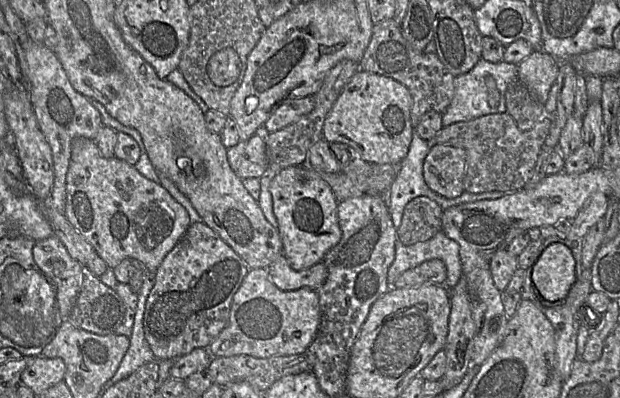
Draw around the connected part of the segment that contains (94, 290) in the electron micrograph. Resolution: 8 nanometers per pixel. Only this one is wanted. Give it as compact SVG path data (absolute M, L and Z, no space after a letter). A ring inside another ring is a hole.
M84 267L80 292L67 319L91 333L113 334L125 319L125 305L114 289Z

